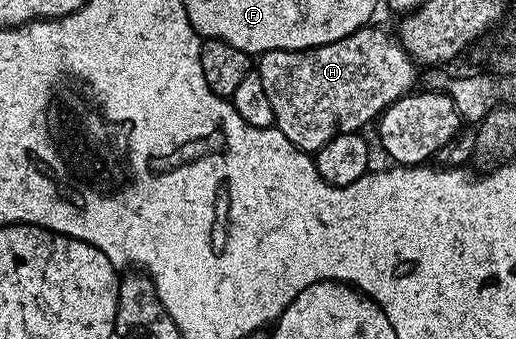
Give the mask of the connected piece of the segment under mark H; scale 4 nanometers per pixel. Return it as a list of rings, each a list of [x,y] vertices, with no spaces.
[[[371,24],[362,26],[357,32],[345,36],[333,44],[315,46],[312,50],[270,50],[269,52],[258,55],[257,73],[261,76],[261,84],[269,96],[269,104],[273,108],[273,116],[275,117],[274,127],[282,132],[297,149],[314,152],[320,150],[325,144],[329,144],[329,140],[333,140],[339,134],[354,134],[362,131],[364,129],[362,126],[365,125],[366,122],[374,123],[386,106],[392,106],[394,102],[400,101],[404,96],[412,93],[413,87],[417,82],[417,63],[415,59],[408,56],[405,52],[405,48],[399,42],[398,37],[391,35],[390,38],[385,31],[374,30],[373,27],[374,25]]]

